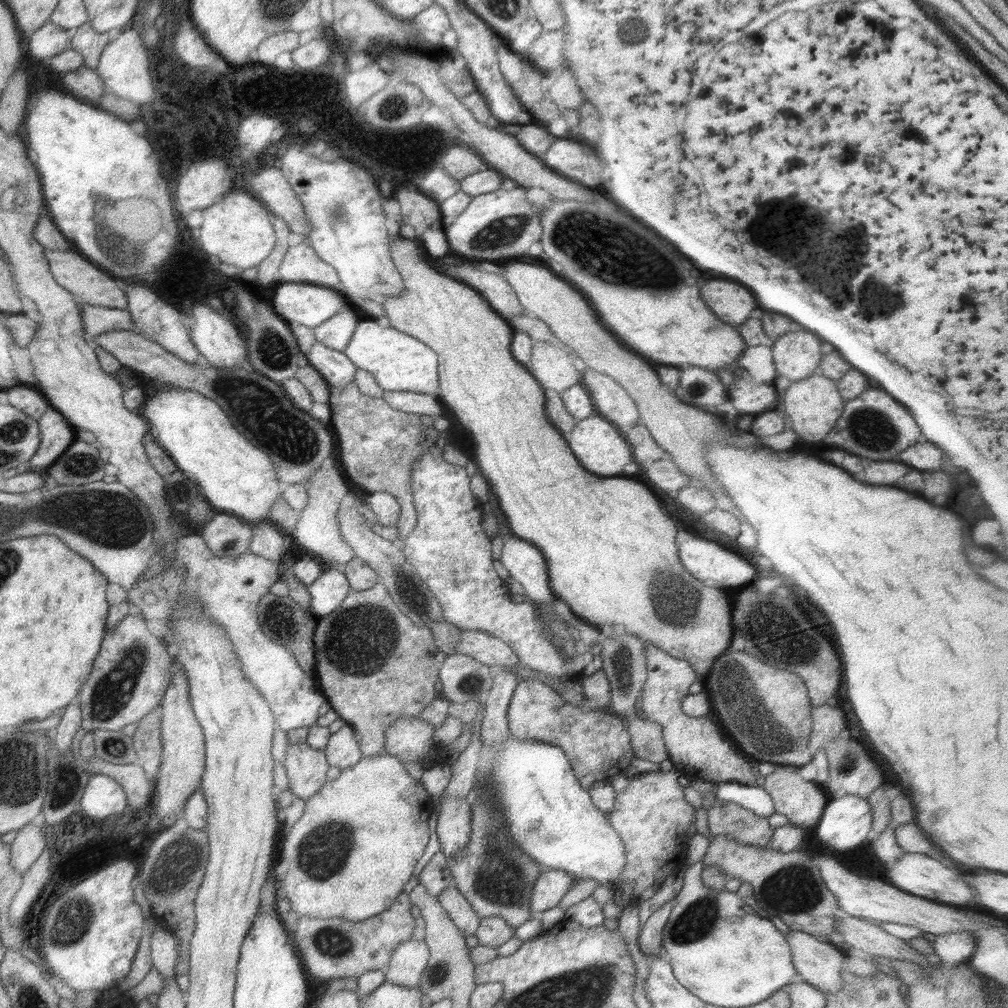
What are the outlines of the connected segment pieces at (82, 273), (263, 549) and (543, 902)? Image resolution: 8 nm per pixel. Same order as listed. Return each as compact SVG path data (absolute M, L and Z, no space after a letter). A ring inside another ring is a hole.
M45 248L43 256L45 256L47 264L49 264L49 272L51 272L53 280L61 288L65 288L67 292L71 292L71 296L77 298L81 304L127 310L127 298L125 298L125 290L121 288L121 280L115 280L113 276L109 276L101 268L97 268L95 264L91 264L89 260L85 260L75 250L63 252L63 250L49 250L49 248Z
M263 520L253 526L253 538L251 538L251 546L249 546L251 554L281 564L281 560L289 552L289 546L291 546L291 538L287 538L279 530L277 524Z
M563 870L541 872L533 886L529 912L545 912L553 906L559 906L563 896L569 892L571 884L575 884L575 878L571 874L565 874Z

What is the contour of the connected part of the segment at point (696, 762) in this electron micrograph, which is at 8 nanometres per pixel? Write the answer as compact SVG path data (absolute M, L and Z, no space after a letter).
M643 644L643 648L647 654L647 680L643 686L643 698L639 702L639 710L643 718L663 726L663 740L669 752L669 760L673 762L673 768L687 780L709 778L711 784L737 782L743 786L757 788L757 776L751 774L753 766L749 764L749 760L745 760L745 754L733 742L729 742L721 734L721 730L717 732L717 726L711 720L691 718L683 714L681 704L683 698L687 696L687 688L699 680L689 662L677 660L653 644Z

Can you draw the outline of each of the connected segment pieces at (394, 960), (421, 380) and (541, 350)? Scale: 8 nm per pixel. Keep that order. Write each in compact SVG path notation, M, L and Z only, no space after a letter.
M409 940L397 946L391 954L391 962L385 970L385 980L403 986L403 988L417 988L421 974L429 964L429 946L421 940Z
M367 318L357 324L343 354L357 370L369 372L383 390L407 390L431 396L437 392L437 358L433 350L407 334L401 334L393 328L377 326L373 318Z
M533 342L529 366L531 376L545 390L555 390L557 394L563 394L569 386L581 384L583 374L575 370L573 360L563 348L557 348L551 342Z

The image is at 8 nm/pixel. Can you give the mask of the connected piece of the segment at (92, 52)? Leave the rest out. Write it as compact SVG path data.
M87 20L85 24L81 24L77 30L73 30L73 36L71 36L71 42L69 42L69 48L79 52L83 56L83 66L85 68L91 68L95 70L97 64L99 64L99 58L101 58L101 50L103 46L109 44L109 34L99 34L93 30L91 22Z

